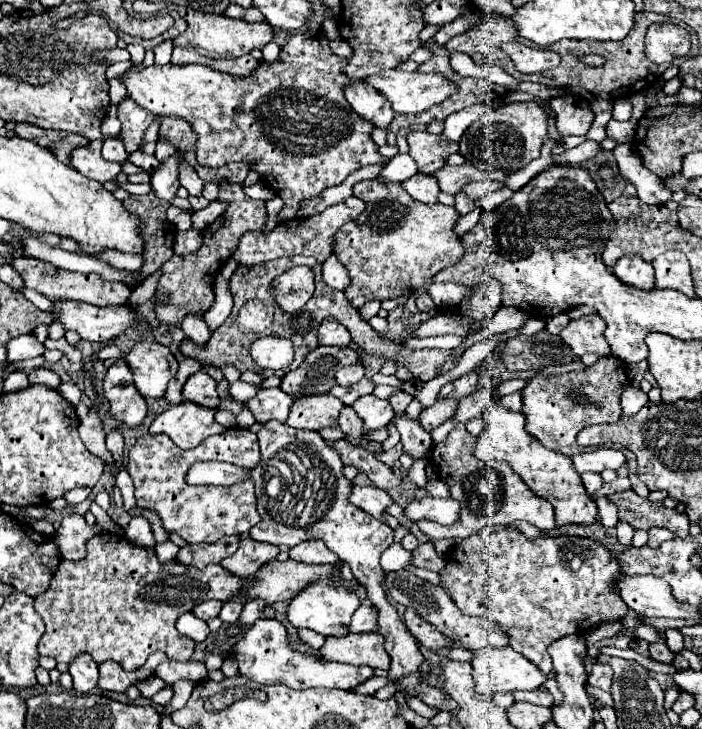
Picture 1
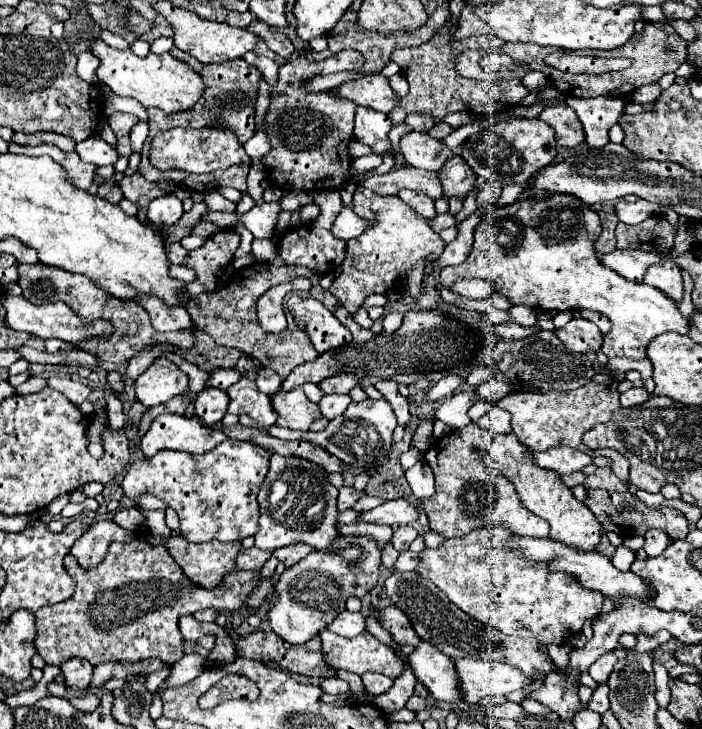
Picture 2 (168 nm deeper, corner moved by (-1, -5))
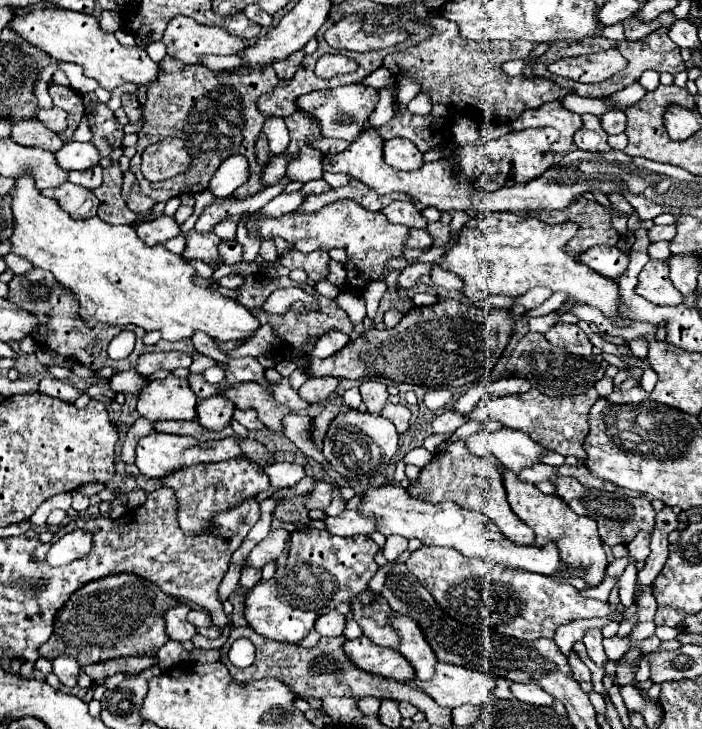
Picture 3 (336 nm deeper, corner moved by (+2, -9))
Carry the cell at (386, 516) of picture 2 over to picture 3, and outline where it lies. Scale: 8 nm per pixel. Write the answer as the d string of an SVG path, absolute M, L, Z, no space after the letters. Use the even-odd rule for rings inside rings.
M345 510L335 518L325 518L327 530L337 536L371 536L375 532L375 520L371 516L359 516L357 510Z

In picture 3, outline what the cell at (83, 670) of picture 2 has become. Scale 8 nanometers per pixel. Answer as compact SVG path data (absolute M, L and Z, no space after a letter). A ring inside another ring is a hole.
M59 656L53 660L53 674L61 680L63 686L69 686L73 688L77 684L77 678L79 678L79 662L75 658L69 658L69 656Z

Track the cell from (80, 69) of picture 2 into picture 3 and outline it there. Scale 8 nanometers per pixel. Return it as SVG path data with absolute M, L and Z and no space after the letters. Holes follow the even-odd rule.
M63 62L59 68L61 68L61 70L63 70L67 76L69 76L71 88L75 88L75 90L77 90L77 92L81 92L81 94L93 92L93 90L99 86L95 80L87 78L87 76L83 74L83 68L81 68L81 66L77 66L77 64L69 64L69 62Z

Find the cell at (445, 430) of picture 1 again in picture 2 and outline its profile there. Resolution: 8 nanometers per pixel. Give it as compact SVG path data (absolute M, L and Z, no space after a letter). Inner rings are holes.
M472 390L466 392L456 392L452 396L446 398L446 402L442 402L436 410L436 418L442 420L444 424L452 426L452 428L464 428L470 424L468 418L468 408L478 402L478 394Z

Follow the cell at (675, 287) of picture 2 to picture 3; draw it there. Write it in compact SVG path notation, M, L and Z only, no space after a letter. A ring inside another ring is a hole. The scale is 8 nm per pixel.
M649 260L645 264L635 292L659 306L677 306L683 302L683 296L669 278L669 268L659 260Z

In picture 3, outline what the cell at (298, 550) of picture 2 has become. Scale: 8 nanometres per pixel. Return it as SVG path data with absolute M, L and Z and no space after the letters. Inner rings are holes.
M271 530L265 540L261 540L249 554L245 566L255 566L263 568L267 562L277 560L285 550L287 550L287 540L289 540L289 530Z

